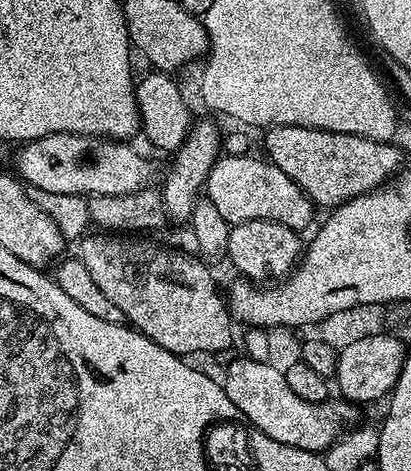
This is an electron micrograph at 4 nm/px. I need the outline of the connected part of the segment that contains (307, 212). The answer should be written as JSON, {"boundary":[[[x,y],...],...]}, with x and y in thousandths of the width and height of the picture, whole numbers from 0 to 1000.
{"boundary":[[[545,327],[509,367],[499,418],[518,427],[528,452],[538,452],[538,461],[564,478],[618,465],[662,465],[737,495],[771,454],[766,433],[737,408],[732,393],[723,393],[723,384],[693,376],[693,367],[684,367],[684,359],[647,335],[618,338],[611,329]]]}

